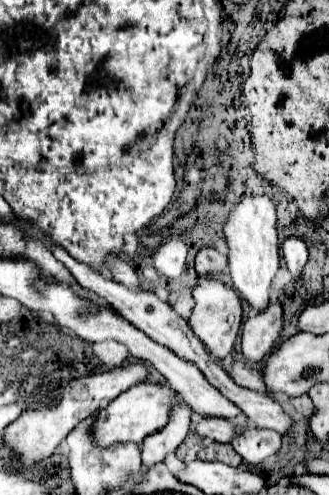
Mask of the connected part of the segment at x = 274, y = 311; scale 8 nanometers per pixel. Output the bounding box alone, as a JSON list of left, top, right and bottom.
[241,303,283,361]

